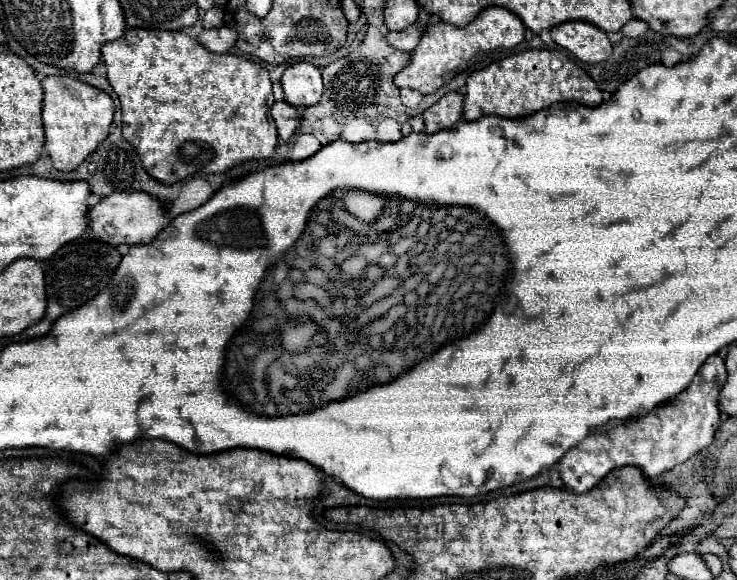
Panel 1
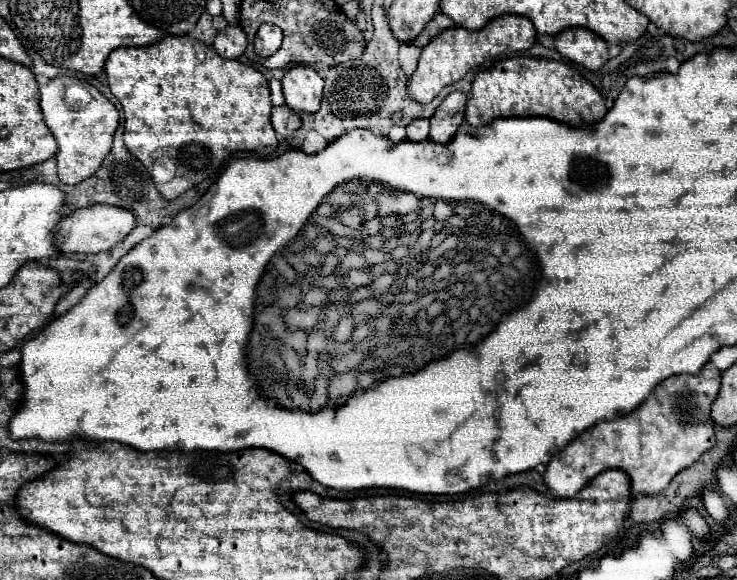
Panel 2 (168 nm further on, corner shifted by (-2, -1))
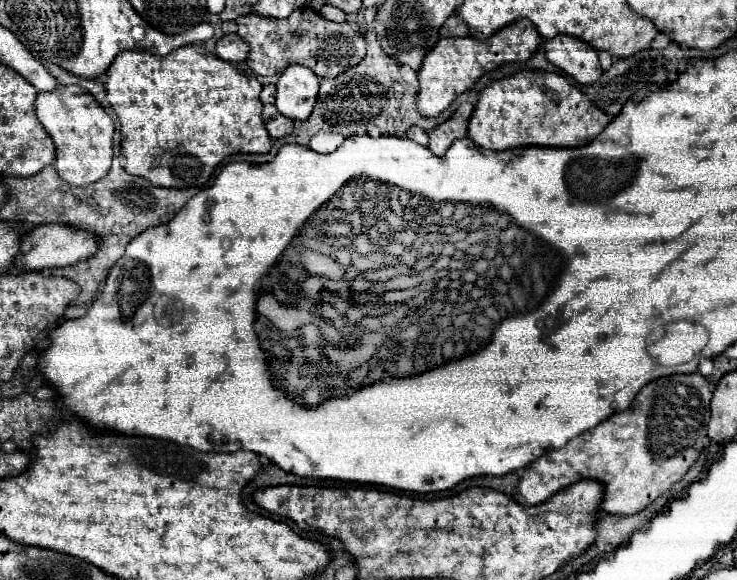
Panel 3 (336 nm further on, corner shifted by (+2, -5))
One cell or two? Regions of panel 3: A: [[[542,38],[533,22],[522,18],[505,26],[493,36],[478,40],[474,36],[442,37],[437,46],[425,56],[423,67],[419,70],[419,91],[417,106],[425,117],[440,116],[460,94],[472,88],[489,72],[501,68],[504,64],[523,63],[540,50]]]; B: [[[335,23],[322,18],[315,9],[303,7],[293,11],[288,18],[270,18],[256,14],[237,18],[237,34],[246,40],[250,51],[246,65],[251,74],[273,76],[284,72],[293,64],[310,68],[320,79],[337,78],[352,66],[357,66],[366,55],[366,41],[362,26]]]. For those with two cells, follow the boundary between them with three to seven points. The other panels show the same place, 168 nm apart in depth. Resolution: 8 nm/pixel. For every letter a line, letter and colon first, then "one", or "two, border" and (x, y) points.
A: one
B: one

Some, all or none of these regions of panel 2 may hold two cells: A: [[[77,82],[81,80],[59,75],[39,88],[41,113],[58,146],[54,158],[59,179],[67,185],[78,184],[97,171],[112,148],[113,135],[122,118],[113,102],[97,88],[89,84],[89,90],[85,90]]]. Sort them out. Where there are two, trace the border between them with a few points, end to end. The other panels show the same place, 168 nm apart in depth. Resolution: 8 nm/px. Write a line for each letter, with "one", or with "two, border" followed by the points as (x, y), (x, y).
A: one

